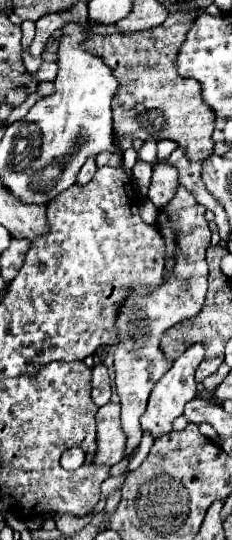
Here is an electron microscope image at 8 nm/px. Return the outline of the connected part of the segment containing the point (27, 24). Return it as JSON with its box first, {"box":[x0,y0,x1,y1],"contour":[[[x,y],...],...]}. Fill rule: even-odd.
{"box":[20,21,35,49],"contour":[[[24,21],[20,27],[22,30],[22,48],[27,49],[35,36],[35,23],[33,21]]]}

